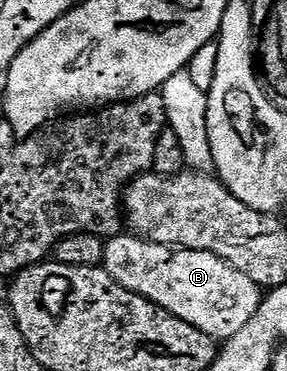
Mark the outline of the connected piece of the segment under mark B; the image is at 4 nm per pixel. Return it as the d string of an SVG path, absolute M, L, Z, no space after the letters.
M135 235L124 236L107 238L102 268L122 287L150 299L178 319L198 327L198 331L213 339L233 337L258 311L261 286L218 255L210 251L172 249L153 241L141 241Z

